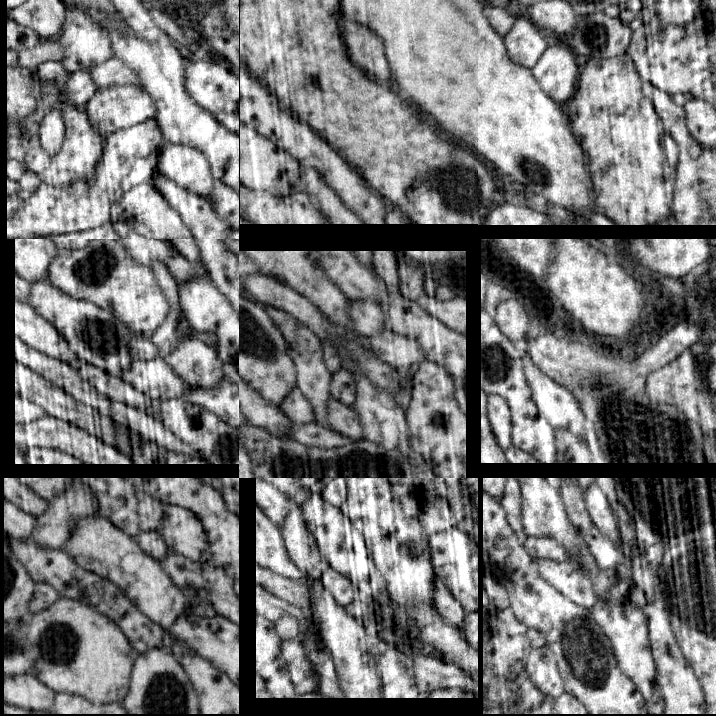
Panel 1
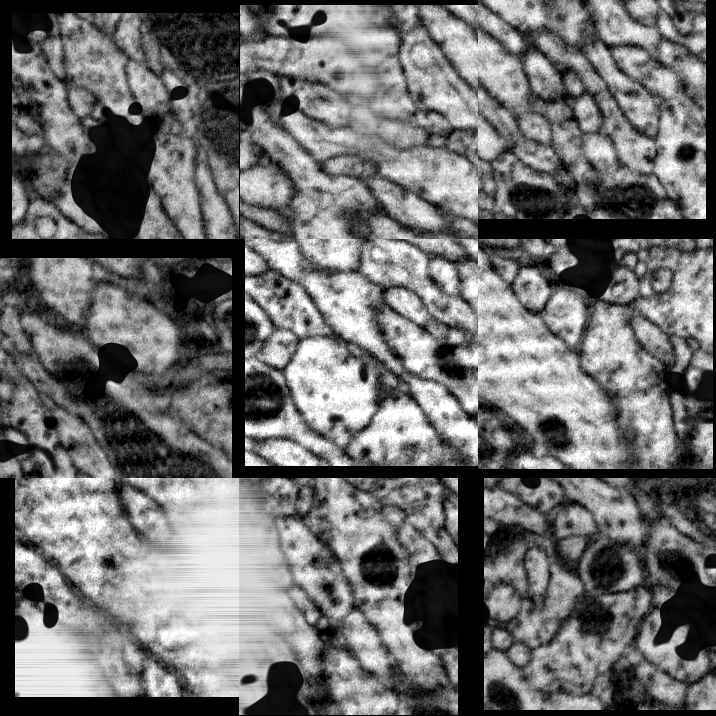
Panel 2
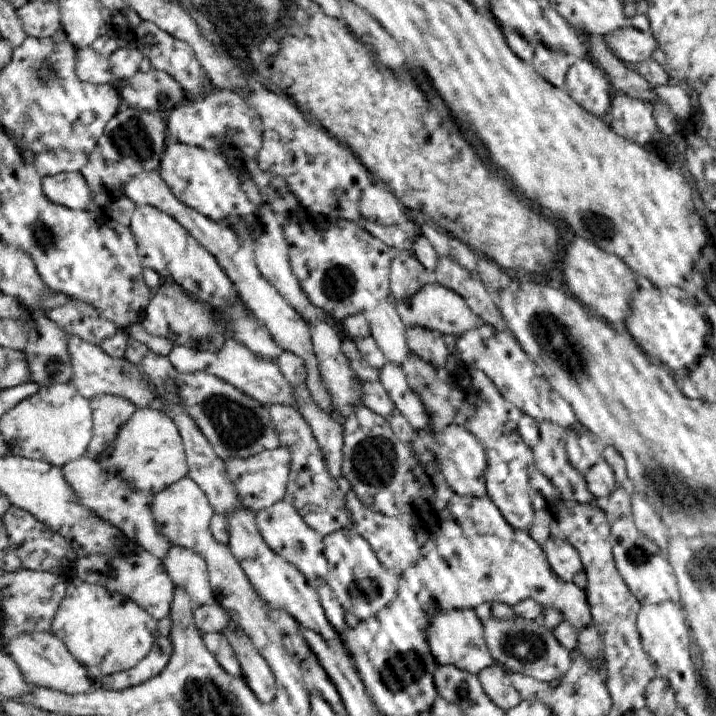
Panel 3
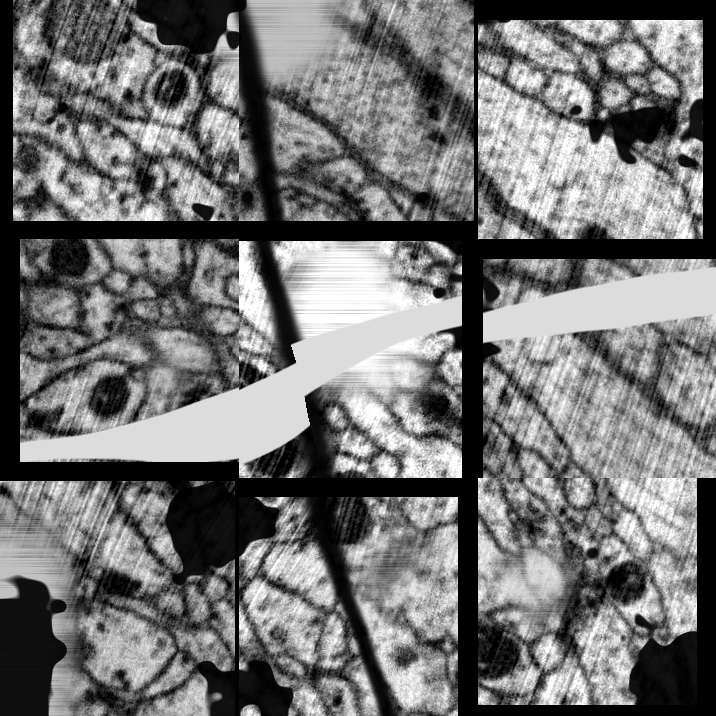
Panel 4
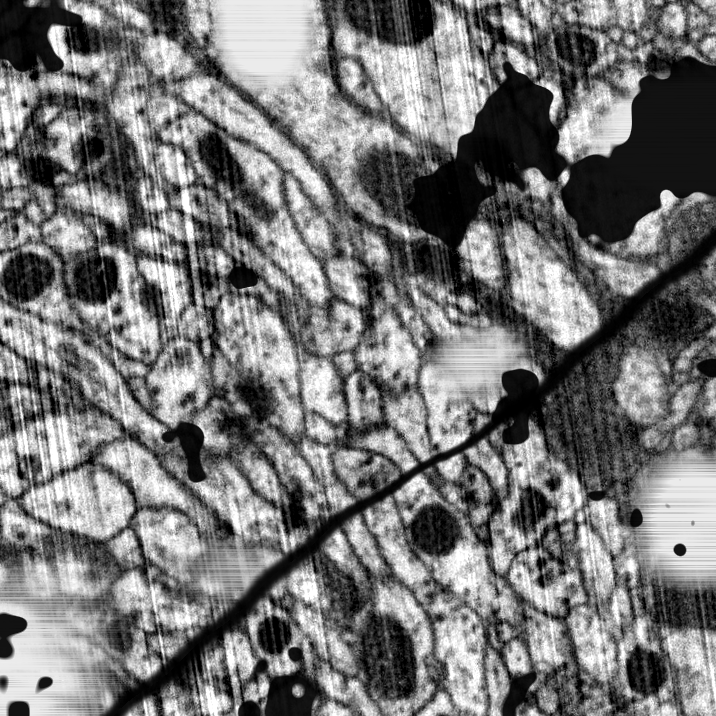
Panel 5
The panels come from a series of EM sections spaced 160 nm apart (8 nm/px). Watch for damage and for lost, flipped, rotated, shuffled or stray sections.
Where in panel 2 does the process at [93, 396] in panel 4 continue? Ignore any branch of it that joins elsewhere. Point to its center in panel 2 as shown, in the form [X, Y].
[266, 185]

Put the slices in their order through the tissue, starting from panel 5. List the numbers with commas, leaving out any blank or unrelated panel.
5, 1, 2, 3, 4

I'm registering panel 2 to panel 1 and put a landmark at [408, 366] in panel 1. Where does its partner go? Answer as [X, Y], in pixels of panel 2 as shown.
[648, 95]

